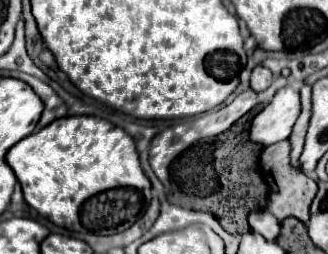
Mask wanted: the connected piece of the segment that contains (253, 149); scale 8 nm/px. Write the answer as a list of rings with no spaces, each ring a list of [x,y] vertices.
[[[255,110],[245,114],[227,132],[211,140],[199,140],[171,164],[171,194],[167,200],[183,208],[209,212],[217,220],[225,220],[227,216],[231,216],[231,224],[223,224],[229,234],[243,234],[251,230],[247,214],[253,210],[263,210],[269,192],[263,176],[257,170],[259,152],[263,150],[263,146],[249,140],[253,114]]]

